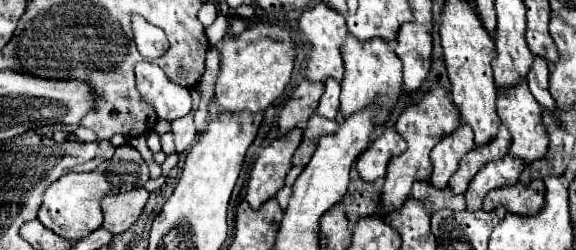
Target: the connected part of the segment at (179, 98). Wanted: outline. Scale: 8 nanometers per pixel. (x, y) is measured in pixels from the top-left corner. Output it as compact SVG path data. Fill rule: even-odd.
M148 61L136 65L136 89L146 103L150 103L158 119L174 121L192 111L190 89L172 83L166 73Z

